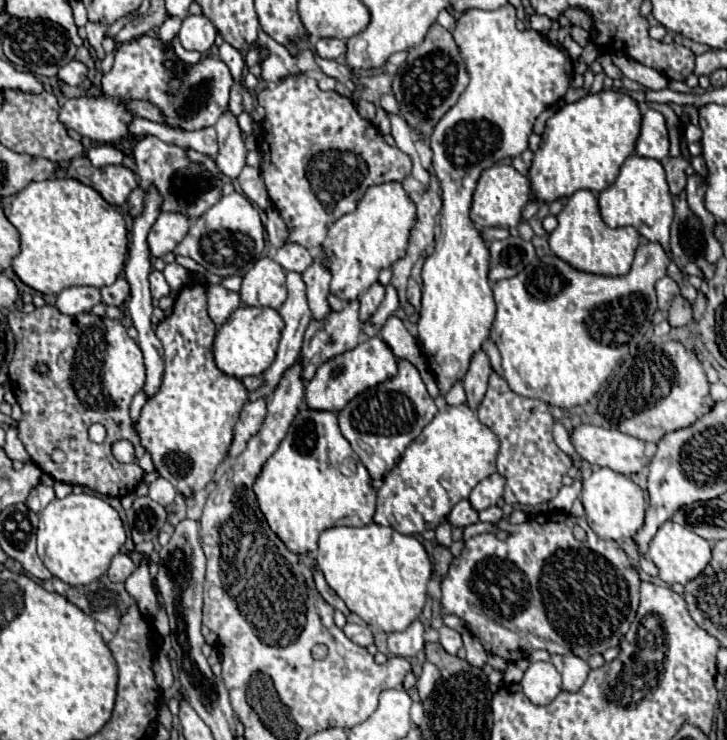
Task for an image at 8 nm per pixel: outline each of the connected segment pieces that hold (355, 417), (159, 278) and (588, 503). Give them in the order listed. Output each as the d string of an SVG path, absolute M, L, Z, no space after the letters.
M401 360L401 362L399 362L399 374L397 374L395 378L391 378L391 380L387 380L387 382L383 382L383 384L377 384L377 386L365 390L365 392L361 392L361 394L355 396L353 400L349 400L349 402L345 404L345 408L337 412L337 416L339 416L341 434L349 440L351 448L357 452L359 460L363 462L363 466L369 470L371 478L383 478L383 476L395 466L395 462L399 460L401 452L403 452L403 450L421 434L421 430L433 420L435 412L437 412L437 406L435 406L433 398L429 396L429 392L427 392L427 388L425 388L425 384L423 384L423 380L421 380L417 368L415 368L411 362Z
M151 270L151 274L149 274L149 284L151 284L151 296L153 296L155 300L161 300L161 298L165 298L165 296L171 294L169 284L167 284L163 272L159 272L159 270Z
M595 468L583 480L581 502L587 514L587 524L599 538L625 540L625 538L631 538L643 524L645 498L641 488L629 476L617 474L609 468Z

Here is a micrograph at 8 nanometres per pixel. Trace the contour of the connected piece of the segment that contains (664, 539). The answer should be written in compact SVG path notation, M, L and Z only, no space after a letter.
M667 520L657 534L653 536L651 544L649 544L649 552L647 558L659 568L659 578L667 584L685 584L689 580L693 580L711 560L711 546L707 540L703 540L701 536L689 532L687 528L683 528L681 524L675 524L671 520Z

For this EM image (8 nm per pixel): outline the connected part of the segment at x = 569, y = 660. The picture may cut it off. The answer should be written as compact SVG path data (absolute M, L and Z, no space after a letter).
M553 654L551 662L559 670L559 674L563 676L563 688L569 692L579 690L591 670L583 658L577 658L573 654L567 654L567 656Z

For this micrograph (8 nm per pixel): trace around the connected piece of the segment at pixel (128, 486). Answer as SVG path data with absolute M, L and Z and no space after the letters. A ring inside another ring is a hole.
M49 304L43 308L35 308L31 314L11 310L7 314L7 322L9 322L9 328L13 330L13 336L17 338L13 360L9 366L9 384L23 412L23 418L19 420L17 430L33 462L37 462L37 466L45 474L53 476L55 480L85 486L105 496L119 498L133 492L143 478L143 470L139 468L137 462L131 462L131 464L117 462L115 456L111 454L111 446L117 440L129 440L135 448L135 456L143 456L145 452L139 444L137 434L133 432L131 416L129 416L131 400L145 384L145 362L137 342L129 338L127 330L117 320L111 320L107 316L95 316L93 312L65 316L55 306L49 306ZM39 364L47 366L45 374L37 370ZM95 422L103 424L107 430L107 438L101 444L95 444L87 432L89 426ZM55 450L63 450L65 454L65 460L61 464L53 462L51 458Z

